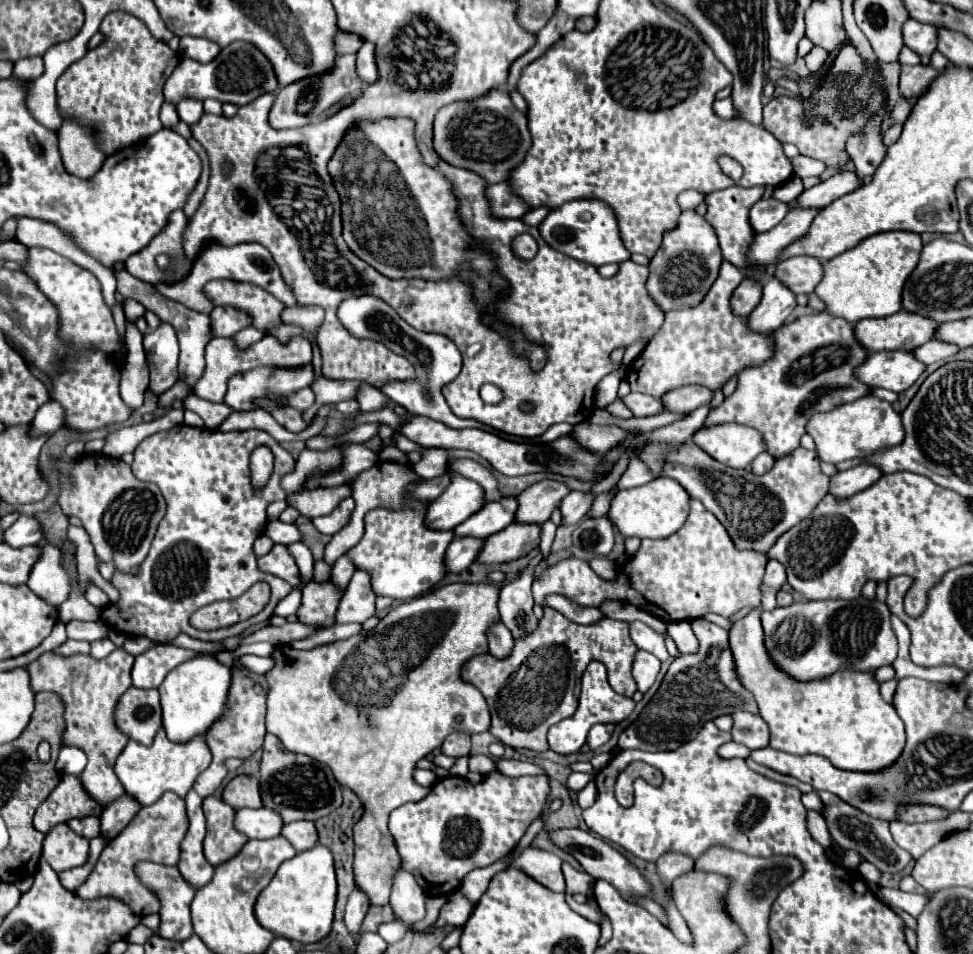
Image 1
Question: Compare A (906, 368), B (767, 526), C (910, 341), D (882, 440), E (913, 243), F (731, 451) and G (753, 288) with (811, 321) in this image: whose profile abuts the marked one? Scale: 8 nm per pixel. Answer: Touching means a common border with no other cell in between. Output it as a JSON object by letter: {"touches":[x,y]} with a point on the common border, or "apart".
{"A":{"touches":[857,378]},"B":{"touches":[788,454]},"C":{"touches":[856,340]},"D":{"touches":[832,409]},"E":{"touches":[837,317]},"F":{"touches":[746,426]},"G":"apart"}

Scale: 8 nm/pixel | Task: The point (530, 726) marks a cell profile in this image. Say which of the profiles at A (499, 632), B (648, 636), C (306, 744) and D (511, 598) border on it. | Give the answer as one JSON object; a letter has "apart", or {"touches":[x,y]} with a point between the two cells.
{"A":{"touches":[504,657]},"B":{"touches":[632,638]},"C":{"touches":[476,687]},"D":{"touches":[528,633]}}

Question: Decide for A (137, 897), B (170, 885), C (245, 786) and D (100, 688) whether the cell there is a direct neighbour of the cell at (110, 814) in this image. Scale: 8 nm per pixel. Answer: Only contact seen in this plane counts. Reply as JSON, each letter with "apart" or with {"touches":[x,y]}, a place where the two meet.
{"A":{"touches":[125,826]},"B":"apart","C":"apart","D":{"touches":[113,800]}}

